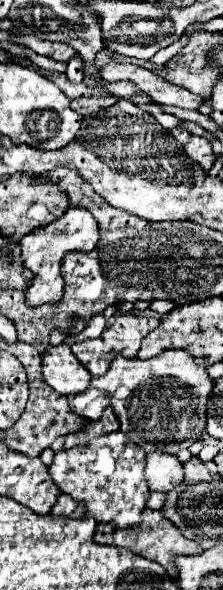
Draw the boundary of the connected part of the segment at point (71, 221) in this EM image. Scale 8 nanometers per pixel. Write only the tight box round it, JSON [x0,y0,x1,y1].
[20,207,100,307]

